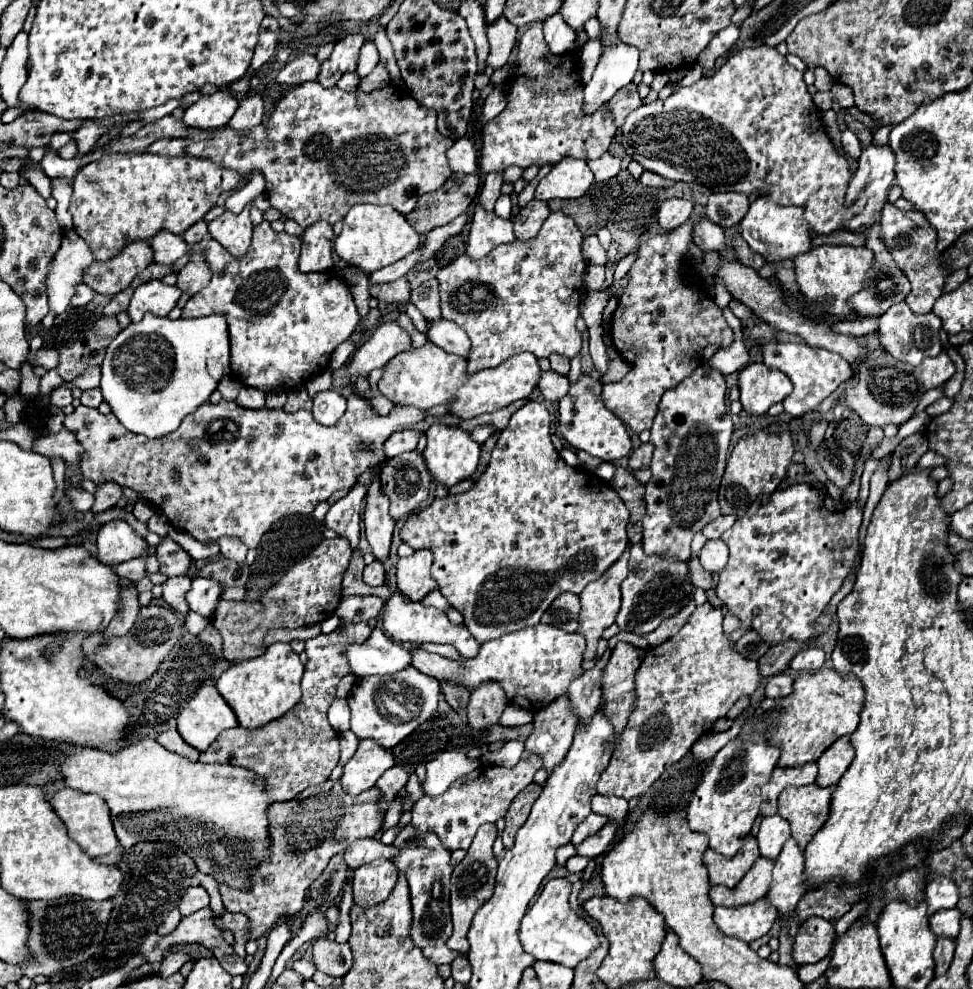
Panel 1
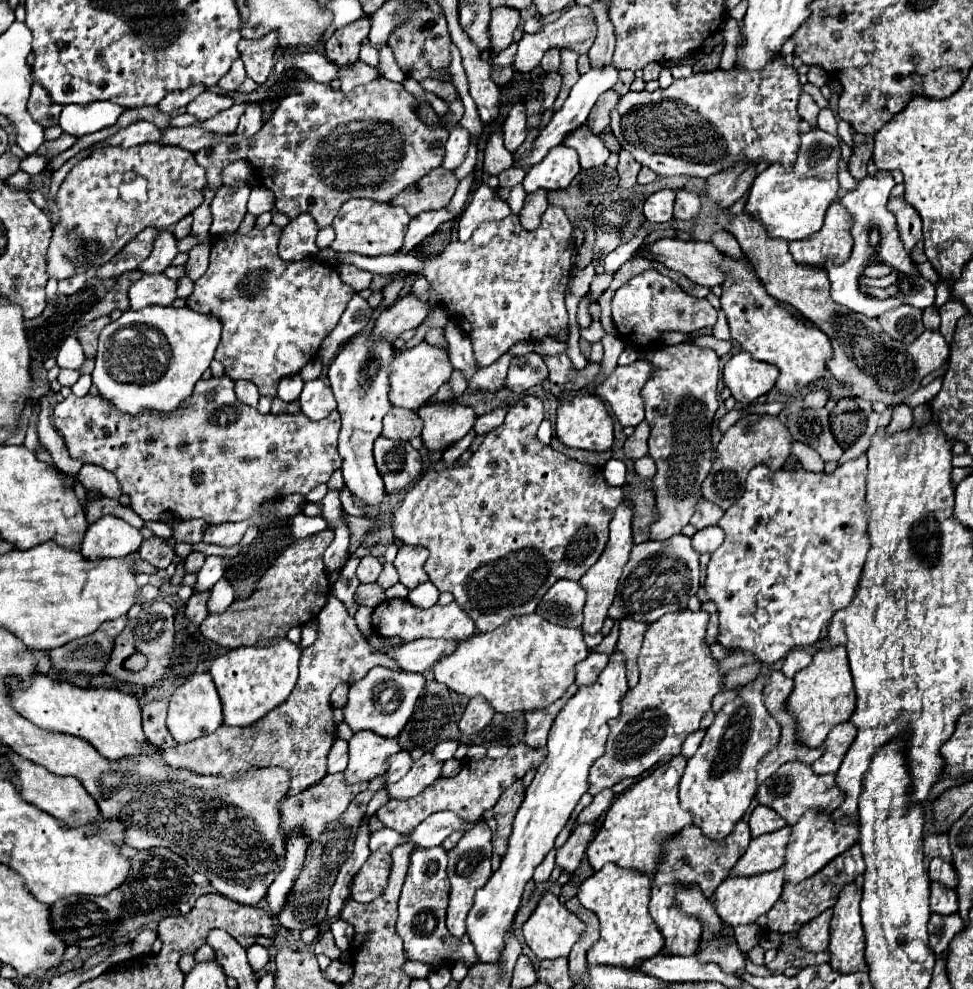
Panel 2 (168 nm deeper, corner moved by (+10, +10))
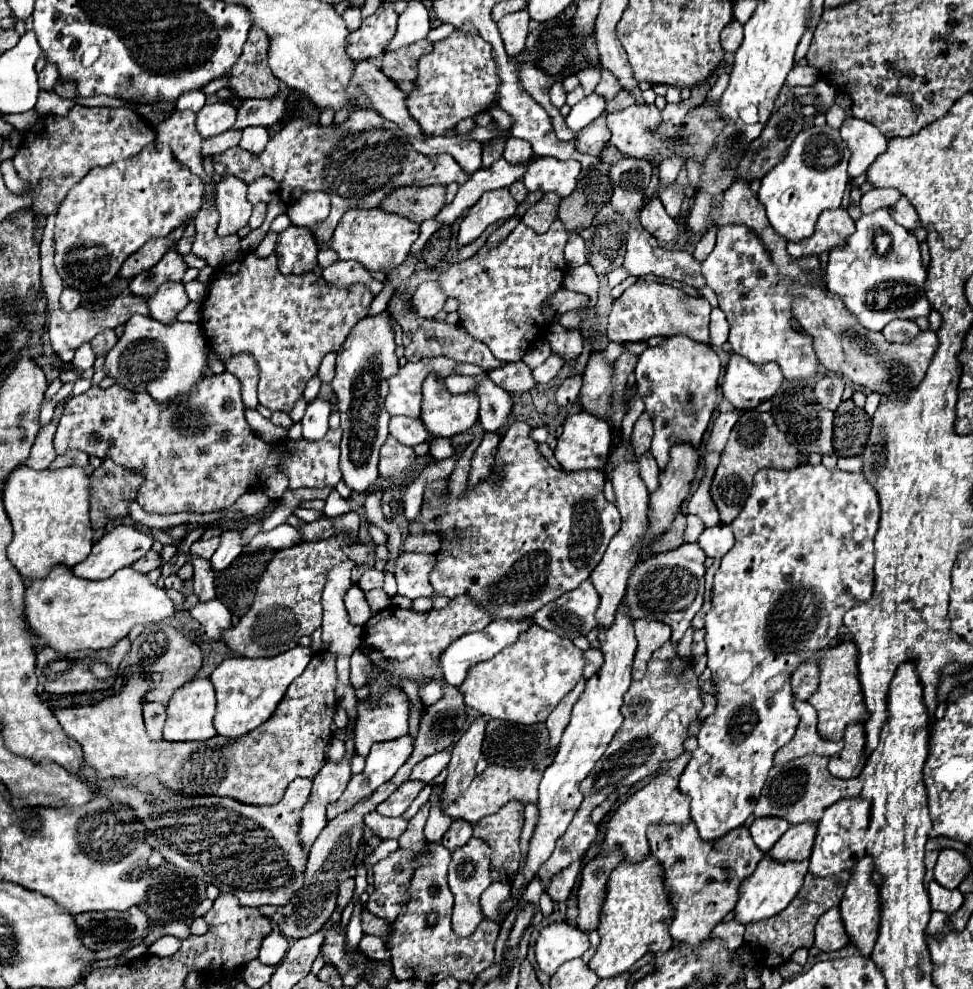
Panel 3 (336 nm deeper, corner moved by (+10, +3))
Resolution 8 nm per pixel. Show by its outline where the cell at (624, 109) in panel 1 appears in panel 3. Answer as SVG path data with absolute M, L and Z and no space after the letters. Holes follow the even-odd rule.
M605 113L601 117L597 117L591 125L587 125L585 129L581 129L575 137L575 147L579 153L587 153L587 155L593 155L593 157L599 157L605 143L609 141L611 137L611 131L607 129L607 123L605 123Z

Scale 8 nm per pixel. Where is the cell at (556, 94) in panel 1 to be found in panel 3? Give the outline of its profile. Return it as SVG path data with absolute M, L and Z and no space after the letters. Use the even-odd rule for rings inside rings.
M509 137L509 141L505 143L503 159L507 159L511 165L519 165L519 163L527 163L531 157L533 157L533 149L531 145L527 145L527 141Z

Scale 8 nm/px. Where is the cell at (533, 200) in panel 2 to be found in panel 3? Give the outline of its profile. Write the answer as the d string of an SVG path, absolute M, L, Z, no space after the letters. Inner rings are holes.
M545 193L539 203L535 203L525 217L521 219L527 227L535 229L537 233L547 233L549 225L557 219L557 209L559 209L561 197L557 193Z

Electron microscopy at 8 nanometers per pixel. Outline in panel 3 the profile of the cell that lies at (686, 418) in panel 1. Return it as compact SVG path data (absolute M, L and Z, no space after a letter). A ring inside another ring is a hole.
M685 335L667 337L659 345L647 347L643 355L639 355L635 367L637 393L643 397L645 411L651 415L655 425L651 453L661 469L669 461L669 449L673 443L685 441L695 447L701 443L711 413L717 405L719 371L721 363L717 353L709 345L697 343Z

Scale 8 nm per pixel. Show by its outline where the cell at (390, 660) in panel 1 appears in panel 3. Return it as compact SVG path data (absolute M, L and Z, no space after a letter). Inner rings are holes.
M525 617L525 619L499 619L499 621L493 621L491 625L487 625L483 631L477 631L477 633L467 633L463 635L459 641L455 641L441 657L441 669L445 673L445 681L453 687L459 687L467 675L469 675L469 669L481 661L489 661L493 659L503 647L507 645L513 645L521 633L525 633L531 625L533 625L533 617Z

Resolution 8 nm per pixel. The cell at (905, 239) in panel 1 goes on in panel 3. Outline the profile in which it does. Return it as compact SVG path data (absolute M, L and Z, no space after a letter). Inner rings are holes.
M901 197L901 199L891 207L891 217L893 217L893 221L897 221L901 227L905 227L905 229L909 229L909 231L915 229L915 227L919 227L919 217L917 217L913 205L911 205L905 197Z

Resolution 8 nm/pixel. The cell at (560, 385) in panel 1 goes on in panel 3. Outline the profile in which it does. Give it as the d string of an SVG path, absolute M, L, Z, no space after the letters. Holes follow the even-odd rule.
M523 361L505 363L505 365L499 367L499 369L489 369L487 375L491 377L491 381L495 381L495 385L507 389L507 391L513 393L513 395L525 393L525 391L529 391L531 387L535 387L531 369L529 369Z

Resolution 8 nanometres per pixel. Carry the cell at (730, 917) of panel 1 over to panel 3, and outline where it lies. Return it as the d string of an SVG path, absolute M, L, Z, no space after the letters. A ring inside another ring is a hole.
M765 855L755 873L743 881L741 885L741 893L739 893L739 901L737 901L737 907L735 907L735 919L739 923L753 923L753 921L761 921L761 919L767 919L767 917L773 917L775 913L781 913L789 903L791 899L795 899L795 895L801 891L803 887L803 877L809 869L809 859L805 861L785 861L785 863L779 863L775 861L773 857Z

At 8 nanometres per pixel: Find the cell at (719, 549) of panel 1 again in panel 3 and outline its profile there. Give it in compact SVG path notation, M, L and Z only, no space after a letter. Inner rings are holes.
M715 525L715 527L707 527L701 533L697 543L705 551L707 557L721 559L733 547L735 537L733 537L733 531L729 525Z

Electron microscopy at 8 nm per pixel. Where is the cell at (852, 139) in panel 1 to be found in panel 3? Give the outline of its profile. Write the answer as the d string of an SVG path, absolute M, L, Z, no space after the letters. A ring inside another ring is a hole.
M847 117L841 125L841 137L851 147L851 161L849 161L849 177L863 175L867 167L885 151L887 139L867 121Z

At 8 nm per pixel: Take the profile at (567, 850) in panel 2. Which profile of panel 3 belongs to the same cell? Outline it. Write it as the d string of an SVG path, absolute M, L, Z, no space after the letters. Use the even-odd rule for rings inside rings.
M575 861L563 873L555 875L553 881L551 881L551 885L549 885L549 889L547 889L551 901L555 901L555 903L567 901L567 897L569 897L573 885L575 885L575 879L577 879L579 873L581 873L581 861Z

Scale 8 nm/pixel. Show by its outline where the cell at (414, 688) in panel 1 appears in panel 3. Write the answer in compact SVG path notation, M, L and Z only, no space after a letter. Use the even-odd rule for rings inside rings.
M387 689L377 707L371 707L369 699L357 703L357 721L355 721L357 755L367 757L373 743L391 741L407 735L407 717L409 717L407 695L397 689Z

